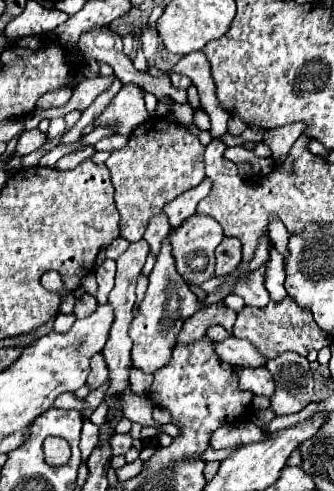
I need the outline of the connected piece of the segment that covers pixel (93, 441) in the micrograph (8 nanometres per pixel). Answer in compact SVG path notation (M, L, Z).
M90 420L84 422L82 428L82 440L80 440L80 450L82 450L82 462L88 460L92 450L97 446L99 441L99 427L92 424Z

